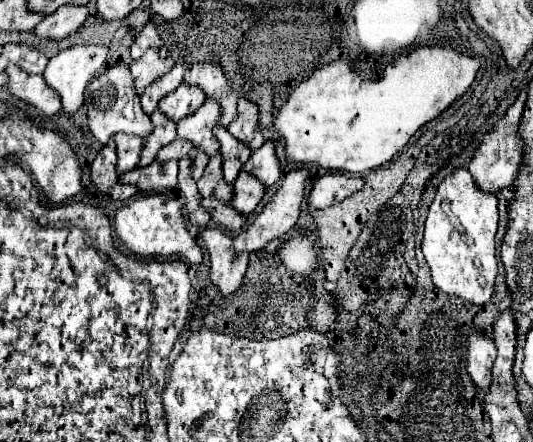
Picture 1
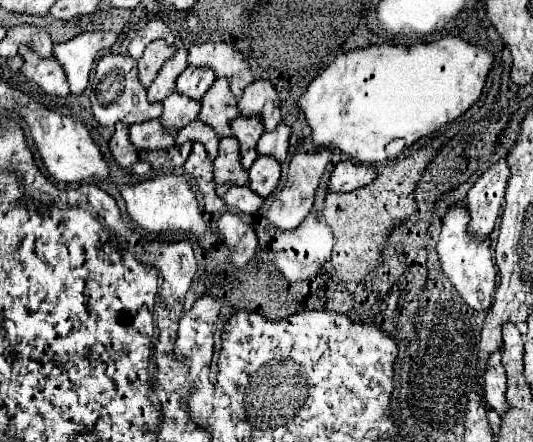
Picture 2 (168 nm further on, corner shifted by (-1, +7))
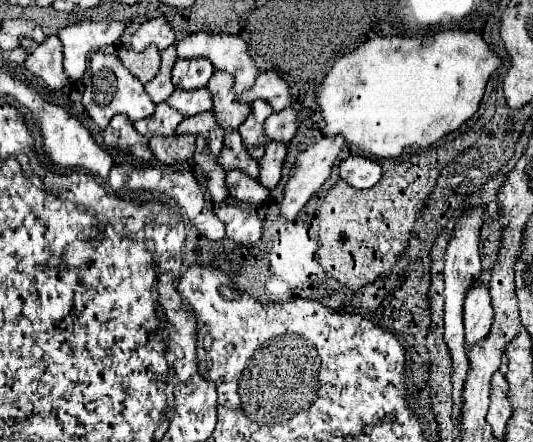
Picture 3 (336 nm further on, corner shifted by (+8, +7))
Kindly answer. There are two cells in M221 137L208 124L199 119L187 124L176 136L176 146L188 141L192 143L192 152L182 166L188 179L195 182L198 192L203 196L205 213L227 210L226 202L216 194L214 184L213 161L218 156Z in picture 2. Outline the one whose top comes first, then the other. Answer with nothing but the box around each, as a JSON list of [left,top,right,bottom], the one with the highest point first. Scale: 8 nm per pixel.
[[175,119,221,160],[182,142,227,215]]

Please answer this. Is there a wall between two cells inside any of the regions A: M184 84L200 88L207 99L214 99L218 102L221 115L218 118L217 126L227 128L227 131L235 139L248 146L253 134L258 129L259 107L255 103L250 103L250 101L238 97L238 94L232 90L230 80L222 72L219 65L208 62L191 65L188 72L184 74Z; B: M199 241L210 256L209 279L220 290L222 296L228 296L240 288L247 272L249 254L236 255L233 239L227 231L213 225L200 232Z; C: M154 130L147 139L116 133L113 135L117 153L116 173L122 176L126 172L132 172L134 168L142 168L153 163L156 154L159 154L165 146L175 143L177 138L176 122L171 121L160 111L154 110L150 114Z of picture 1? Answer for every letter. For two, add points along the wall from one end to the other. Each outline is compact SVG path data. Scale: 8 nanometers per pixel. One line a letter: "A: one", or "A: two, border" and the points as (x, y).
A: two, border (239, 98), (236, 102), (236, 115), (227, 127)
B: one
C: two, border (145, 139), (140, 149), (136, 163), (137, 167)

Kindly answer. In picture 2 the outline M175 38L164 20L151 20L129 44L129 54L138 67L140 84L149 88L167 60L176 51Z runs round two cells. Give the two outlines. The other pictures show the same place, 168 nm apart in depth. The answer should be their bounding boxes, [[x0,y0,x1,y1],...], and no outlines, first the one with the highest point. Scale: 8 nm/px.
[[129,18,175,61],[136,39,176,88]]

